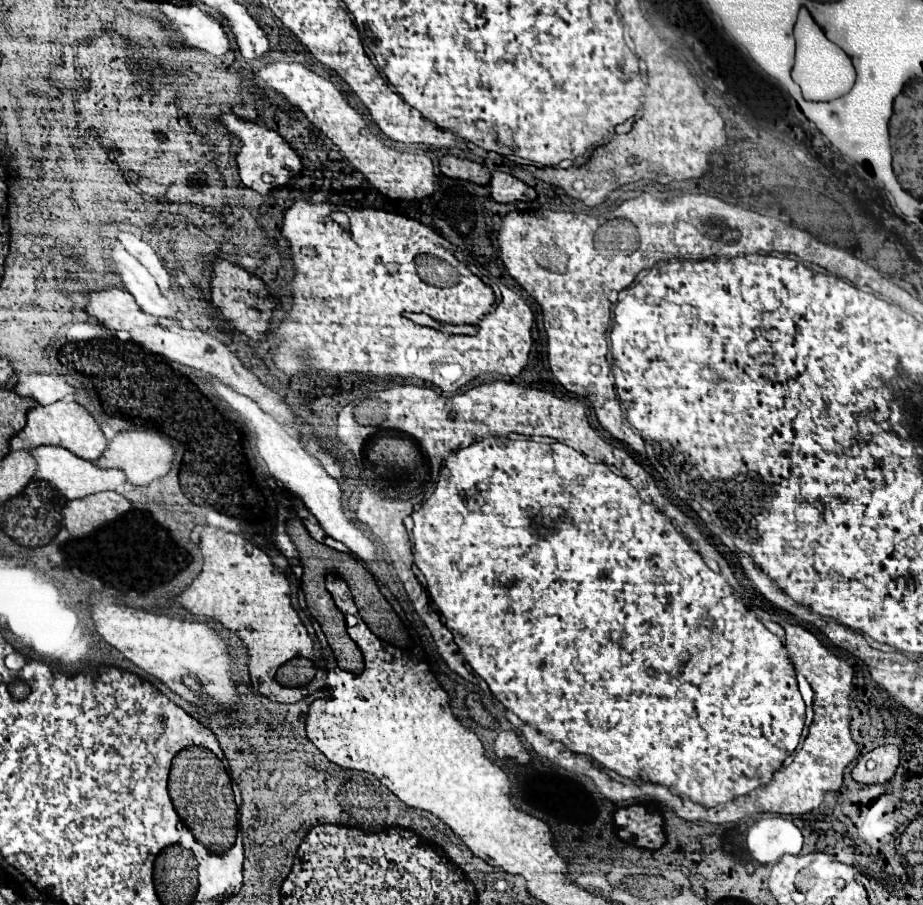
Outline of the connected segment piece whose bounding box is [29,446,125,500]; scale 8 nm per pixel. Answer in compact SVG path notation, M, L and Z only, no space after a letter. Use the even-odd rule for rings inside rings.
M39 446L29 452L37 464L35 480L49 482L67 500L85 498L89 494L97 494L97 492L105 492L105 490L115 490L117 486L125 484L125 474L121 470L101 470L95 464L77 458L75 454L71 454L69 450L65 450L61 446Z

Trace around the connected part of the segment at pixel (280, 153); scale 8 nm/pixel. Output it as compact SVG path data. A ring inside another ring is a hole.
M225 112L219 114L217 120L229 130L233 132L239 140L241 140L241 148L237 152L237 168L239 168L239 176L241 182L253 190L257 190L259 194L267 194L271 188L277 186L285 186L291 176L295 176L301 170L301 160L299 156L291 150L291 146L273 130L265 128L263 124L255 124L253 120L243 120L237 118L233 112ZM271 176L271 180L267 178Z

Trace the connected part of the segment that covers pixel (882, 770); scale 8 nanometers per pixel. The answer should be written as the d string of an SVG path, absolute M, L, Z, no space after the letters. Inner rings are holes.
M879 746L879 748L875 748L875 750L871 750L871 752L867 752L865 756L859 758L851 776L857 782L863 782L863 784L887 782L895 774L899 758L901 758L901 754L899 754L897 746ZM867 760L875 760L877 766L873 770L867 770L867 766L865 766Z

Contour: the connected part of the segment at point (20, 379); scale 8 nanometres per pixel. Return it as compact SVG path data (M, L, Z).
M17 374L17 386L13 390L37 400L39 404L53 404L75 392L75 388L59 374Z

